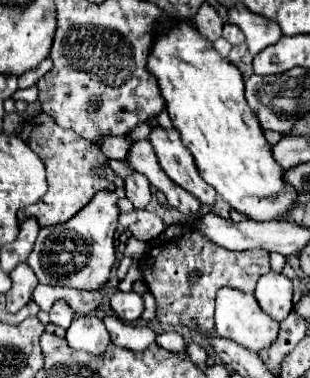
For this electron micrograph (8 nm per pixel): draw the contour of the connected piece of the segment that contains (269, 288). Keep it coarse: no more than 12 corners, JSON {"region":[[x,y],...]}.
{"region":[[260,276],[254,296],[278,322],[292,312],[292,280]]}

